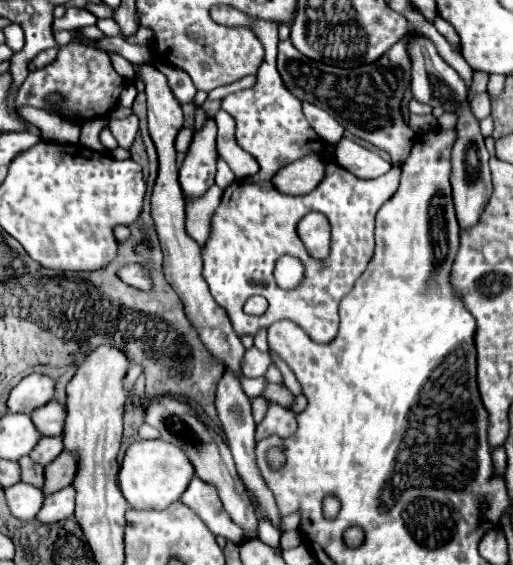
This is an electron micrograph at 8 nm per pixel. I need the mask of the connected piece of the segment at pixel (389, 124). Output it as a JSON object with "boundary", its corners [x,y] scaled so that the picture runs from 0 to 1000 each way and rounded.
{"boundary":[[[799,46],[788,67],[741,99],[737,110],[706,113],[698,120],[659,120],[612,110],[558,71],[542,78],[542,127],[558,156],[581,177],[635,195],[674,234],[756,269],[764,290],[780,294],[795,280],[811,244],[811,234],[784,202],[788,166],[803,142],[803,106],[795,103],[795,67],[803,67],[803,60],[815,60],[815,53]]]}

